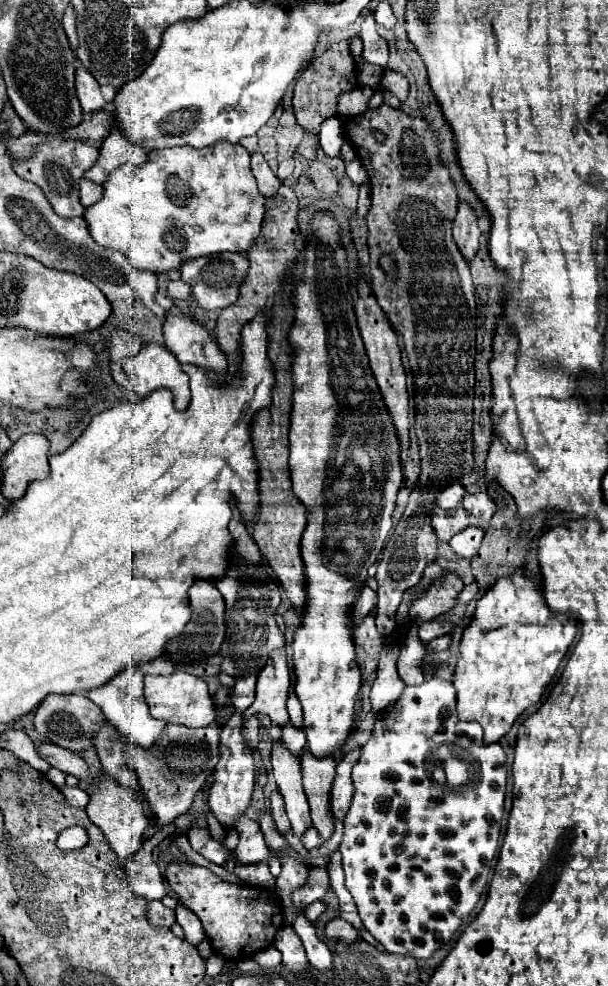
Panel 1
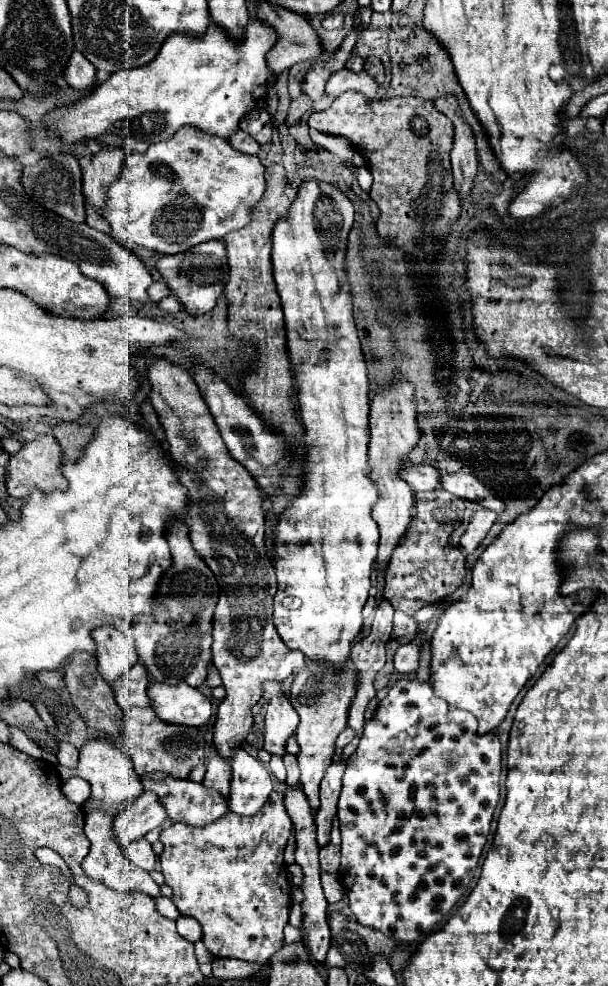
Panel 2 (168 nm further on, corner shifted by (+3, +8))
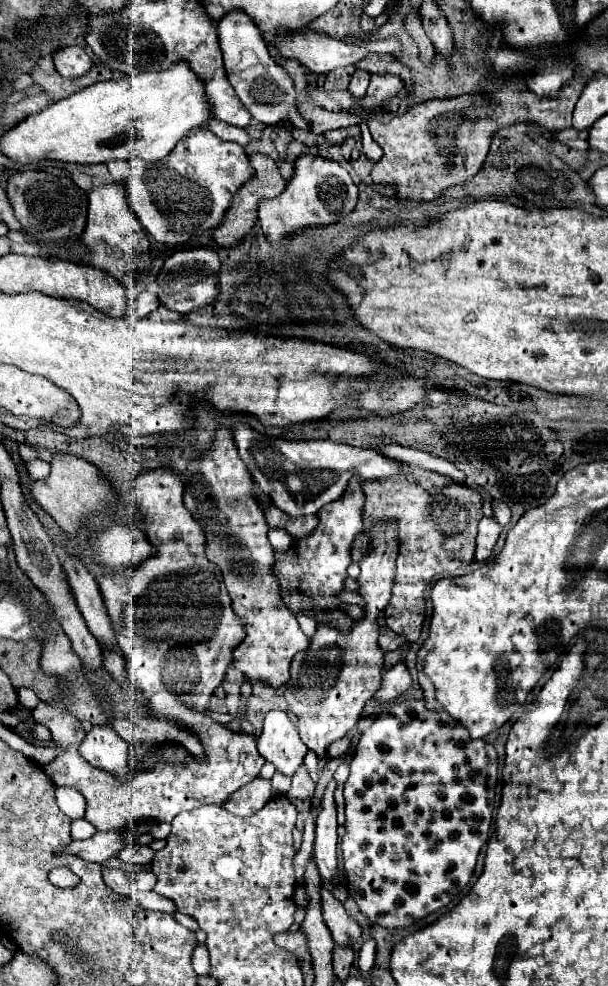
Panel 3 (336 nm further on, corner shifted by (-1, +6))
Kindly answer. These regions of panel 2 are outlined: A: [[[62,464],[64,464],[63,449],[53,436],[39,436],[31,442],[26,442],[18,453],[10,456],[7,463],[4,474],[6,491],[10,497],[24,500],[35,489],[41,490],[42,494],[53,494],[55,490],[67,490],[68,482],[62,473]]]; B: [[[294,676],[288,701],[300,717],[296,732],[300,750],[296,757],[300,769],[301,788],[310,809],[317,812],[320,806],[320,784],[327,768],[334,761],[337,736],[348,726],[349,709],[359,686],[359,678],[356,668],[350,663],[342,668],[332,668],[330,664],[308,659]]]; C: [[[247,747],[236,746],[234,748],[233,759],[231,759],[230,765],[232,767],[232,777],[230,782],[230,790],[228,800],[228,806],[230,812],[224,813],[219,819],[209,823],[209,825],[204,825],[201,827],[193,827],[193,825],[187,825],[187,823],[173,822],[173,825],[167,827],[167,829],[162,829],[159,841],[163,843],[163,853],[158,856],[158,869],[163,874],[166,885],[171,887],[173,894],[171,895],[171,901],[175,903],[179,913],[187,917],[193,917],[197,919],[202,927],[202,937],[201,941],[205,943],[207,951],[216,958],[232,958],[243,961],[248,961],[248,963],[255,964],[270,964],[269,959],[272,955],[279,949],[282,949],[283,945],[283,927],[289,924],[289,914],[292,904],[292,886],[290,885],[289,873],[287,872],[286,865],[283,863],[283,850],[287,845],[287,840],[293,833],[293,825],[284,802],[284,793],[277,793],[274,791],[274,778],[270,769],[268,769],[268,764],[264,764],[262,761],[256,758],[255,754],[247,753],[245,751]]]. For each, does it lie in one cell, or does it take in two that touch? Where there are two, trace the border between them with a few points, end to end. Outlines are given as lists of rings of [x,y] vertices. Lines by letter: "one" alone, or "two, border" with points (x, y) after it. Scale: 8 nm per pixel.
A: one
B: one
C: two, border (273, 791), (253, 815), (238, 815), (235, 812), (230, 812)

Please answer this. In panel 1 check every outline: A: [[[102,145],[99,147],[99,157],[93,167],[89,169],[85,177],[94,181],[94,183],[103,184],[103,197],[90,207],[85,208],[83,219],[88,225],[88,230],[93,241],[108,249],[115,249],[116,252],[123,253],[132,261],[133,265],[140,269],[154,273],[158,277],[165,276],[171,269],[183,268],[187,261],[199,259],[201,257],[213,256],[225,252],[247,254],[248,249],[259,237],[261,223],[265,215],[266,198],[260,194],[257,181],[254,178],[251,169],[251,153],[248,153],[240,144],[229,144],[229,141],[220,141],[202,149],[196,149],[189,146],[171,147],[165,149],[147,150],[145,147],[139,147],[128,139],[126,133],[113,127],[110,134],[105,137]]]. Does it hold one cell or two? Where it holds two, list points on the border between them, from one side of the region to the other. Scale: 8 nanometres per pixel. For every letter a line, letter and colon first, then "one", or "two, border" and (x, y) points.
A: two, border (149, 150), (147, 158), (143, 163), (139, 165), (121, 164), (102, 183)

